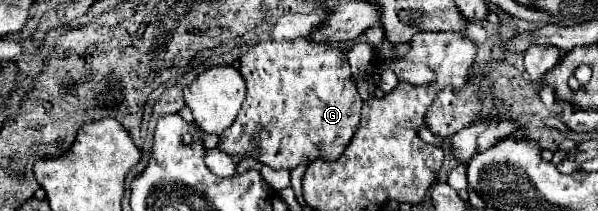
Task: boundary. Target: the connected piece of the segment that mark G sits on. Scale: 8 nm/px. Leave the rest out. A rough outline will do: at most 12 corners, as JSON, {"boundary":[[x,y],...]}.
{"boundary":[[260,41],[218,149],[338,159],[362,99],[348,49]]}

